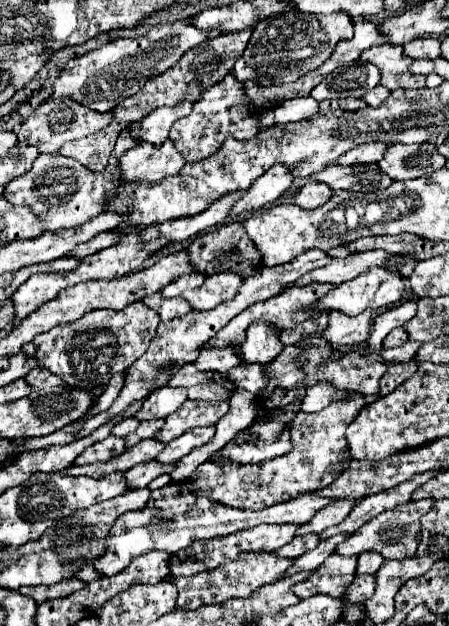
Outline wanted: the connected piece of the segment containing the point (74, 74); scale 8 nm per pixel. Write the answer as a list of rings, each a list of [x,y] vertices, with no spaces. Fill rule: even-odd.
[[[184,18],[172,24],[156,24],[148,30],[148,34],[138,38],[116,38],[80,58],[70,60],[60,78],[54,82],[52,98],[70,96],[96,112],[108,112],[116,104],[122,104],[122,100],[126,100],[130,94],[142,90],[148,80],[178,64],[186,50],[202,44],[206,38],[210,38],[210,34],[212,30],[198,30],[192,18]]]

